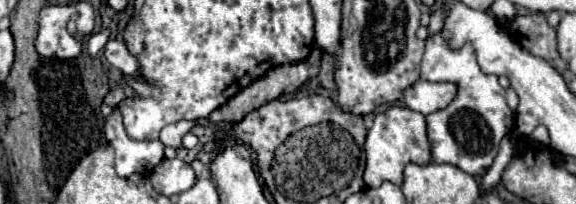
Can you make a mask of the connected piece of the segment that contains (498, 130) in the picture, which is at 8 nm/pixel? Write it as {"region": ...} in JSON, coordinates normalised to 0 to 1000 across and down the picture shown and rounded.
{"region":[[[766,157],[745,176],[738,206],[741,245],[731,304],[729,382],[793,412],[793,471],[786,500],[738,578],[752,794],[786,804],[818,863],[839,863],[863,755],[870,676],[891,627],[891,539],[877,500],[877,441],[859,373],[835,353],[818,216],[783,245]]]}

